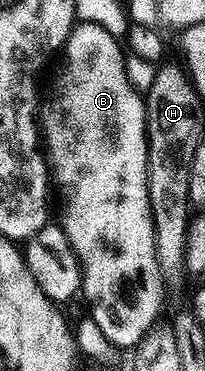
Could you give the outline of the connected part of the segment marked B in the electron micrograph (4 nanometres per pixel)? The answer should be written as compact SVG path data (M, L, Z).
M79 23L72 29L71 35L65 46L67 62L63 65L63 74L59 77L59 90L55 93L55 98L51 101L51 106L46 109L41 117L41 127L45 132L45 143L49 152L49 164L53 170L53 181L64 193L63 197L63 218L61 224L65 235L74 247L76 256L81 264L81 293L88 302L92 301L103 313L108 313L115 321L99 321L100 329L105 339L120 350L134 350L140 344L139 341L155 325L155 320L159 317L159 312L163 309L163 289L165 282L163 272L159 270L157 255L155 254L155 224L151 218L151 204L149 203L149 187L147 186L147 107L140 90L135 89L129 83L125 63L127 57L121 46L120 38L109 35L107 31L97 27L95 23Z

